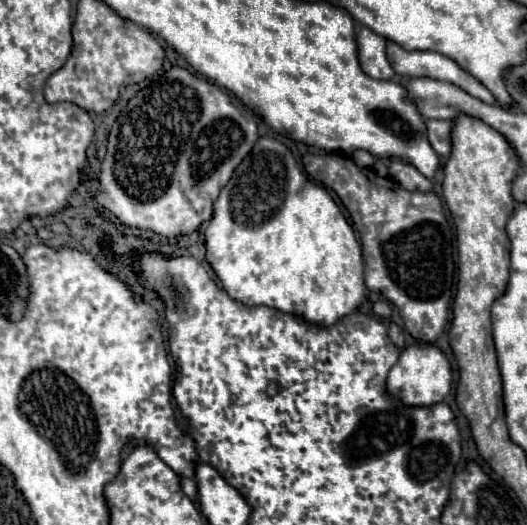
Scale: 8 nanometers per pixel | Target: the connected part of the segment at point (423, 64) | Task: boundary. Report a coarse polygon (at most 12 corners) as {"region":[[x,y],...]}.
{"region":[[387,42],[399,76],[451,82],[487,104],[495,98],[439,52],[407,52]]}

